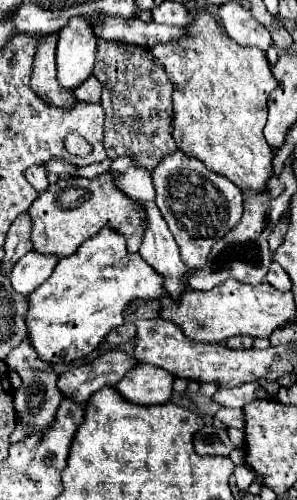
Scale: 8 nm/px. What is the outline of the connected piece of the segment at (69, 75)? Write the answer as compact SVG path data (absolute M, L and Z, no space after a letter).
M72 17L58 31L56 45L56 63L58 63L58 81L62 87L74 91L84 83L94 69L96 59L96 35L92 25L84 17Z

